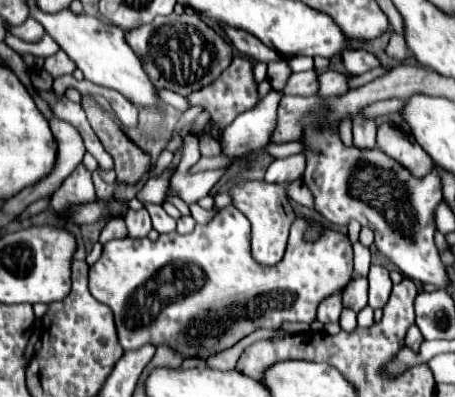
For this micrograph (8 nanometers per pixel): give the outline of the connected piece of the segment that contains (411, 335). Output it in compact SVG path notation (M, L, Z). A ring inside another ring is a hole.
M412 325L410 329L408 329L408 335L406 335L406 345L412 349L412 351L418 351L420 349L420 345L422 345L422 335L420 335L420 331L418 331L418 327L416 325Z

